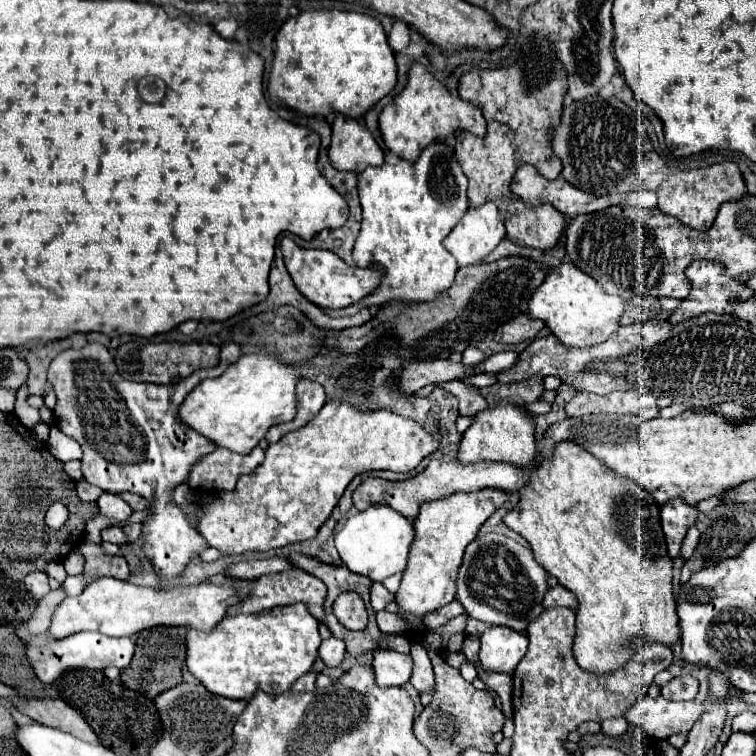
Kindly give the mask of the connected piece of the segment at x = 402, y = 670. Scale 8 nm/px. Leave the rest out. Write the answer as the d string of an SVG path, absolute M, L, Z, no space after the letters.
M375 651L373 669L375 669L377 685L401 687L411 679L413 659L411 655L397 653L397 651Z

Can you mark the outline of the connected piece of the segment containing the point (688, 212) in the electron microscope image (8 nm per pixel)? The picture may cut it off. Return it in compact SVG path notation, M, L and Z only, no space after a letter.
M653 157L645 159L641 177L645 181L645 187L659 193L659 209L663 213L669 213L677 219L681 219L685 225L697 231L705 231L713 225L717 209L721 203L729 199L741 199L747 193L745 181L741 177L741 171L735 163L725 161L725 163L715 163L705 169L697 171L681 171L681 169L669 169L663 161L653 161Z

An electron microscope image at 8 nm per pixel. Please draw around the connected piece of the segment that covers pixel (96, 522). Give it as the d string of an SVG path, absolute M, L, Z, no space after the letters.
M98 511L97 515L87 523L85 527L85 537L90 541L99 544L101 543L101 531L111 526L109 520L105 519Z

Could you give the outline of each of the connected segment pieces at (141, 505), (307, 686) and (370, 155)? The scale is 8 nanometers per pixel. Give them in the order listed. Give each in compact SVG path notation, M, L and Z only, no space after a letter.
M123 492L119 495L124 501L126 501L130 505L133 511L145 510L149 505L149 502L145 498L135 495L133 493Z
M309 671L303 675L303 677L299 677L297 681L295 681L295 685L293 685L293 689L295 692L313 692L315 690L315 681L318 673Z
M339 113L333 121L329 161L339 171L361 173L369 165L377 167L383 163L383 149L363 123Z

